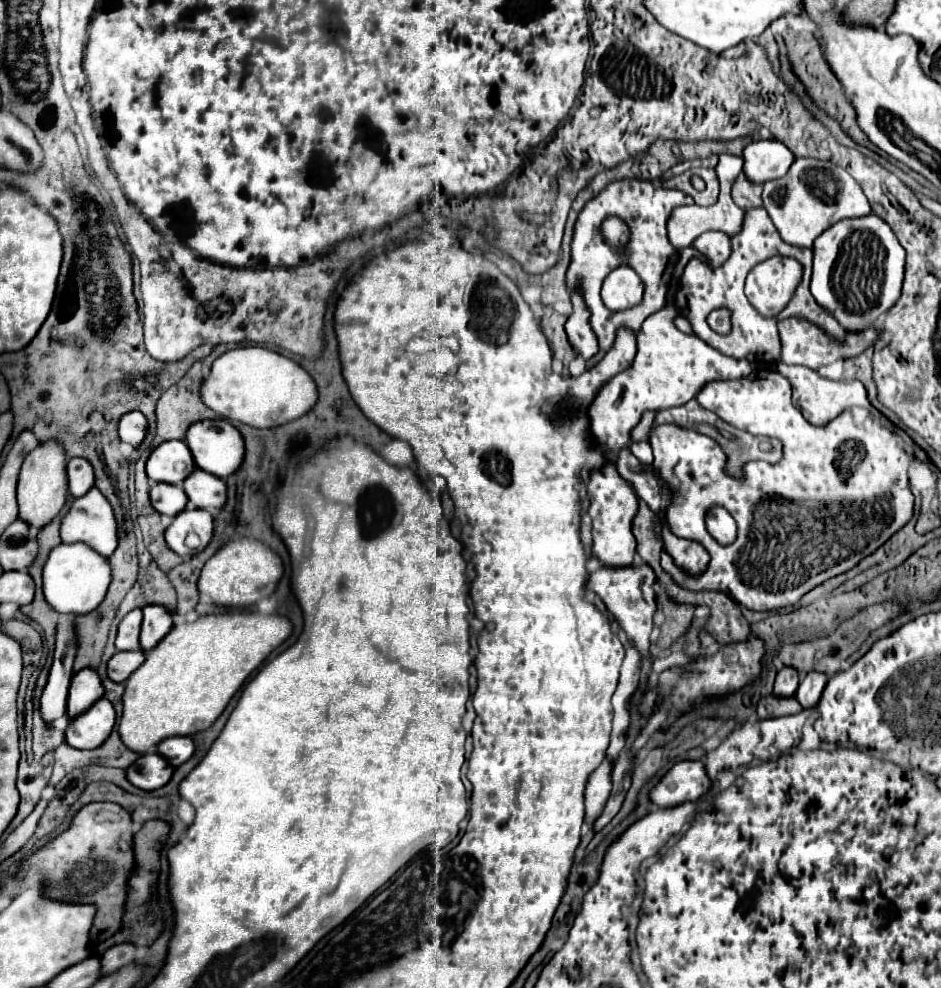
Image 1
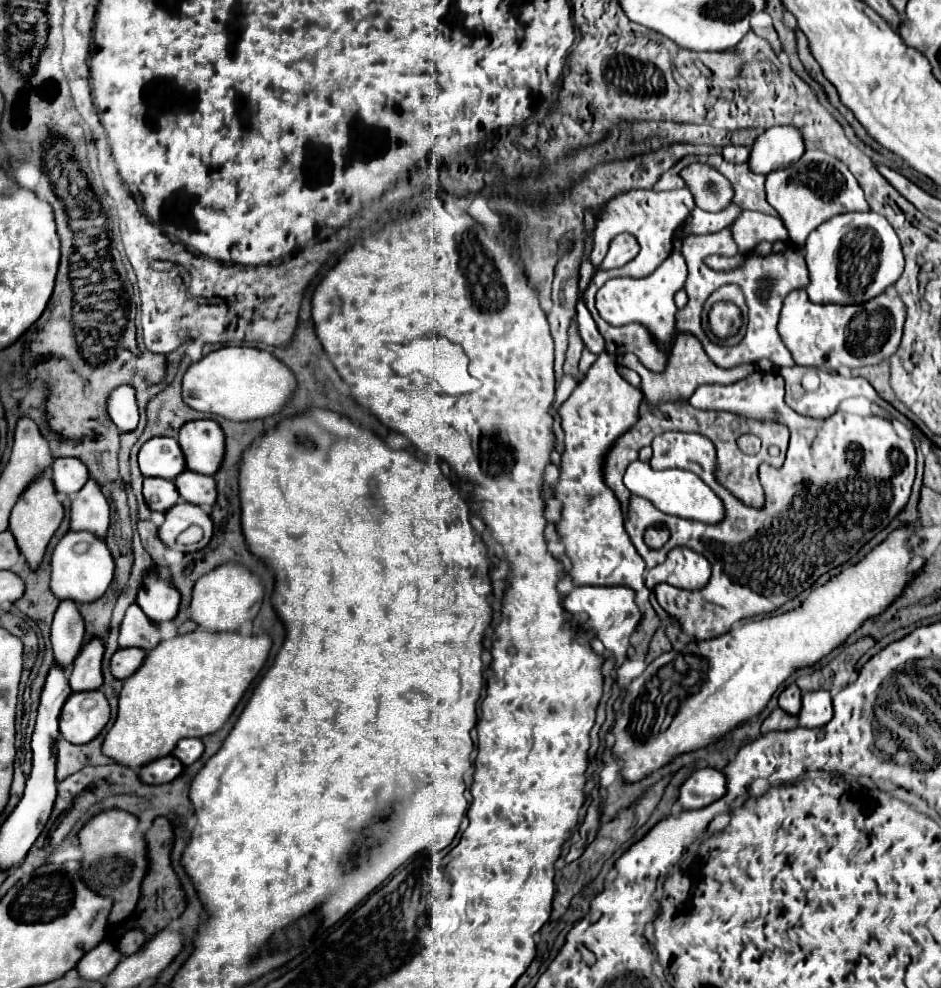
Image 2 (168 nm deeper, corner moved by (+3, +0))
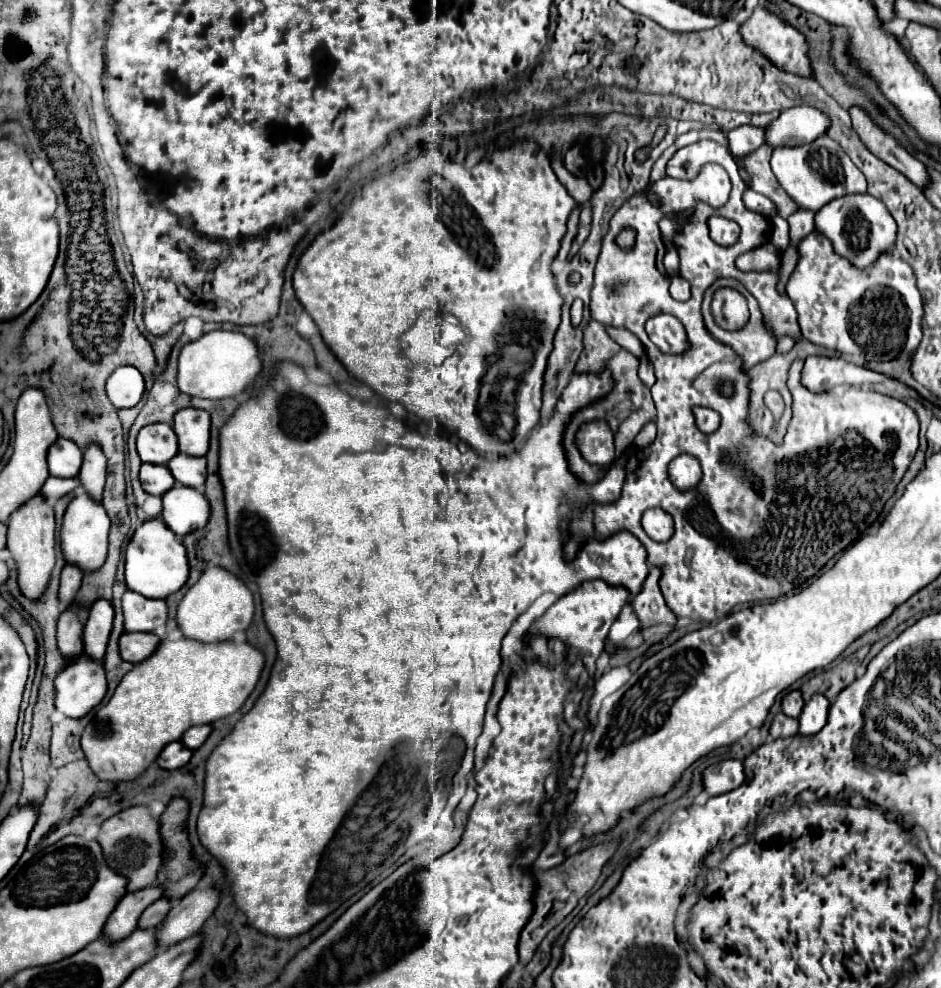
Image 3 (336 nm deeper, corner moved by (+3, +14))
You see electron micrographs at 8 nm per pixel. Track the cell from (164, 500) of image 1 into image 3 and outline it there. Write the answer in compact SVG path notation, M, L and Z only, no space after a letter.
M143 464L139 478L141 478L143 490L153 496L163 496L167 490L171 490L175 486L175 478L171 476L167 466Z

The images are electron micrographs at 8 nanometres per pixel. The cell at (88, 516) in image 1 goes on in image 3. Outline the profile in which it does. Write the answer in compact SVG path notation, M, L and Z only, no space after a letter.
M91 444L83 450L83 466L79 472L79 486L85 494L89 494L95 502L101 502L105 488L105 456L99 446Z

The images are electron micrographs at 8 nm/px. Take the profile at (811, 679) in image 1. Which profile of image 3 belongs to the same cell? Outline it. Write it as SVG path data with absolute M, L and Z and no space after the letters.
M813 694L805 706L803 706L803 712L799 716L799 732L803 736L811 736L811 734L817 734L823 726L825 726L825 720L827 720L827 710L829 710L829 700L825 694Z

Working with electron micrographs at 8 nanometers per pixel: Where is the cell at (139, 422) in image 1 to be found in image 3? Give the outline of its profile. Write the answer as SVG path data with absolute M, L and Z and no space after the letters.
M121 366L107 378L105 390L115 408L133 408L145 390L143 376L135 366Z

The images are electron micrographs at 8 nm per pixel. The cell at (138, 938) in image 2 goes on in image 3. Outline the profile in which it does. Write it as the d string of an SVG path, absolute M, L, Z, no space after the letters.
M165 898L155 900L155 904L151 904L151 906L147 906L147 908L143 910L137 928L139 928L139 930L157 928L157 926L163 922L163 918L167 916L169 908L171 908L171 902L169 902L169 900L165 900Z

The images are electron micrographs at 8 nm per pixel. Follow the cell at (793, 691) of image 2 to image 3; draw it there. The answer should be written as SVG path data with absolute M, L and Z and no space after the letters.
M791 690L783 696L783 712L787 716L793 716L797 718L799 712L803 708L803 696L801 696L801 690Z

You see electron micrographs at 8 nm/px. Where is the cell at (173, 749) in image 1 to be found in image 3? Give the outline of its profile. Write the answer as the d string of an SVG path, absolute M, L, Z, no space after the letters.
M193 726L193 728L189 728L189 730L183 734L181 742L183 742L187 748L197 750L197 748L205 742L205 738L209 736L209 732L211 732L211 726Z

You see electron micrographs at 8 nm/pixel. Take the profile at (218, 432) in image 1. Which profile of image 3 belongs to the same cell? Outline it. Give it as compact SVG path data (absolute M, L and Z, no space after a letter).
M183 408L175 414L173 430L179 438L179 452L187 456L205 456L209 450L211 416L205 410Z

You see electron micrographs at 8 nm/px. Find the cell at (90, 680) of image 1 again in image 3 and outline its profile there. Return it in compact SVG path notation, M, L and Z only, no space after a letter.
M97 600L89 608L89 618L83 628L83 654L91 660L103 660L107 638L113 622L113 606L107 600Z

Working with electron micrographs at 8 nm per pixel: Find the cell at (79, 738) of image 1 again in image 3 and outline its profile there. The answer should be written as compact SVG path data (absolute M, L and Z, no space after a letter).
M79 656L55 678L55 706L65 716L79 720L87 716L105 696L107 680L101 662L93 662L87 656Z

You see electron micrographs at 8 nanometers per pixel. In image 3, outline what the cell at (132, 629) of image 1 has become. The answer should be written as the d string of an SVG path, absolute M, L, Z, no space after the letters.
M127 590L123 594L125 632L153 632L167 622L165 600L151 600Z

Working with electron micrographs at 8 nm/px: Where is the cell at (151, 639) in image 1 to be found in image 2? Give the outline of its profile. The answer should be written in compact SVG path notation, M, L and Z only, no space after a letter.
M155 570L155 574L143 574L135 602L153 622L165 622L177 616L179 598L179 590L175 590L171 578Z

